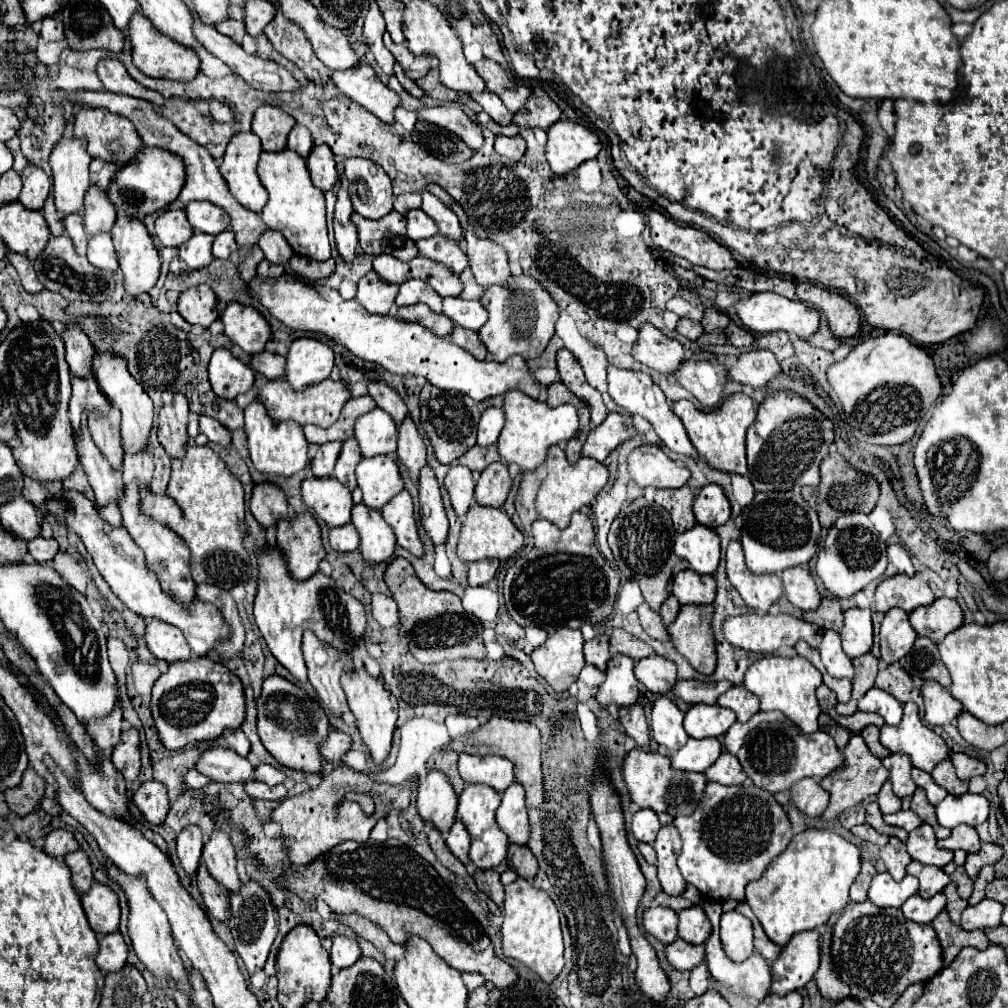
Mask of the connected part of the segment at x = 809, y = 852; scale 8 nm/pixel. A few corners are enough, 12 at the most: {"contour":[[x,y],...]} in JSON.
{"contour":[[806,829],[748,883],[784,947],[848,903],[860,849]]}

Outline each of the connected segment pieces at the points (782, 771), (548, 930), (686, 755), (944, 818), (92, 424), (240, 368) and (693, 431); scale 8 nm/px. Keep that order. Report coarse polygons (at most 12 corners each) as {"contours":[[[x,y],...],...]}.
{"contours":[[[780,711],[736,721],[724,747],[754,785],[788,791],[844,767],[828,733]],[[506,885],[502,951],[552,983],[564,969],[558,909]],[[688,739],[672,767],[706,771],[722,753],[718,739]],[[946,795],[936,805],[944,827],[988,819],[984,795]],[[120,409],[90,415],[88,427],[102,455],[120,469]],[[224,347],[212,353],[214,393],[236,399],[254,383],[254,371]],[[732,393],[718,409],[674,403],[696,451],[744,475],[754,401]]]}

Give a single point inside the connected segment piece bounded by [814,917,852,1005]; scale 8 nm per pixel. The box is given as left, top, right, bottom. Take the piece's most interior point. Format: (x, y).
(830, 986)

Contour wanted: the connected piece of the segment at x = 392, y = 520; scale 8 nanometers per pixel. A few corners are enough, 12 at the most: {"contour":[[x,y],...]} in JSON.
{"contour":[[406,489],[382,507],[400,547],[424,555]]}

